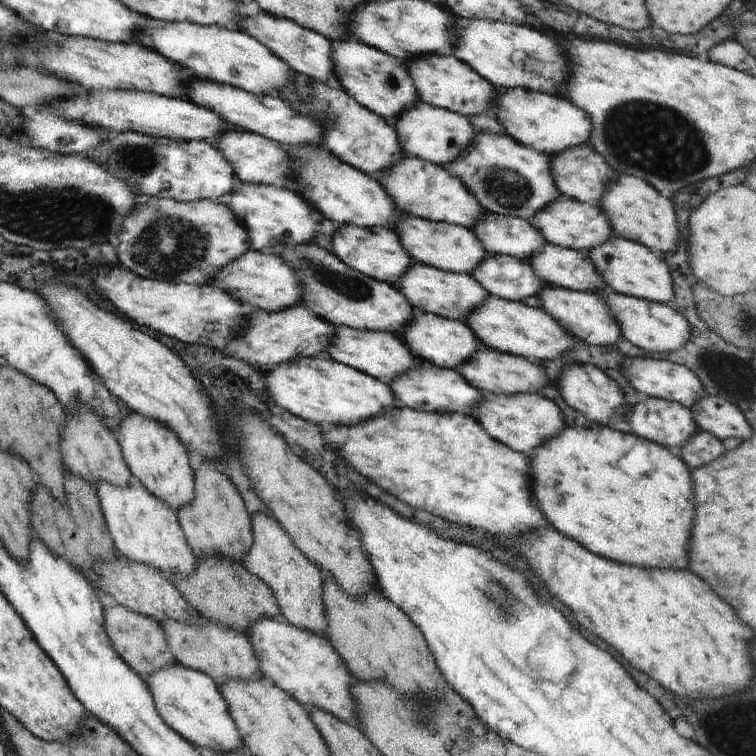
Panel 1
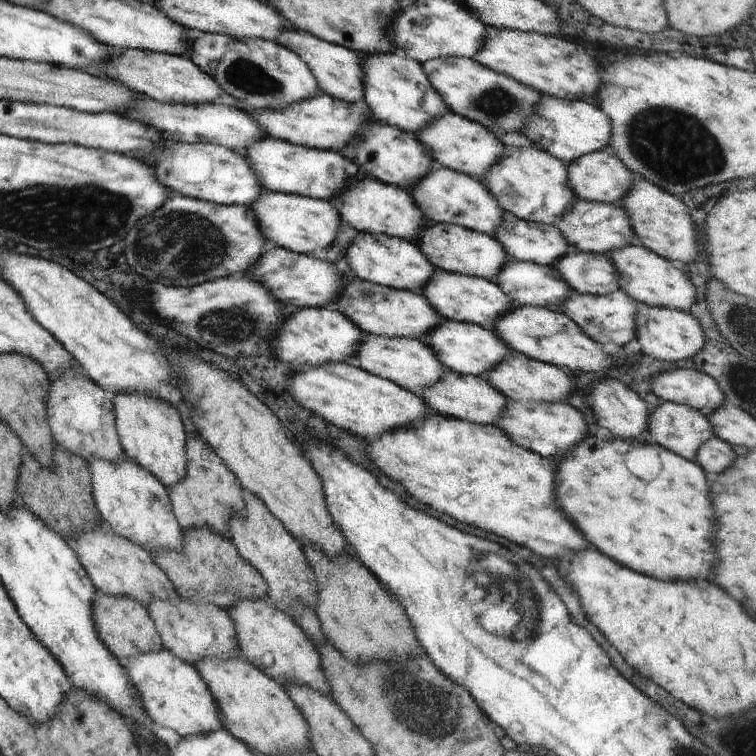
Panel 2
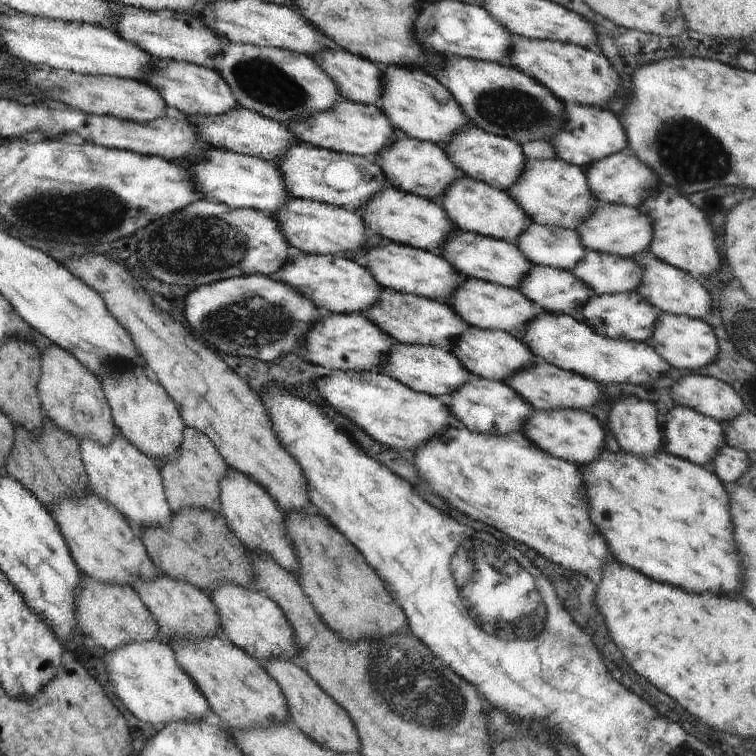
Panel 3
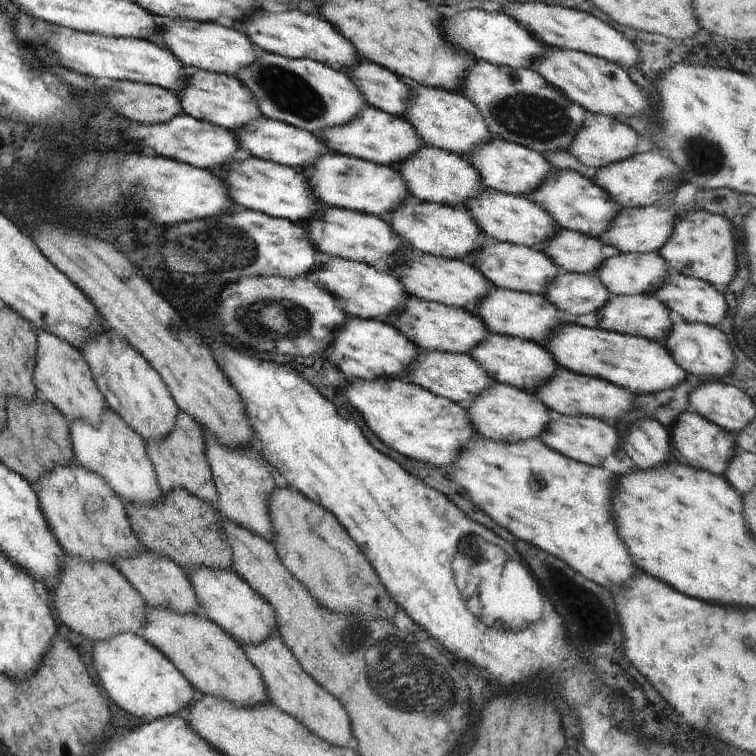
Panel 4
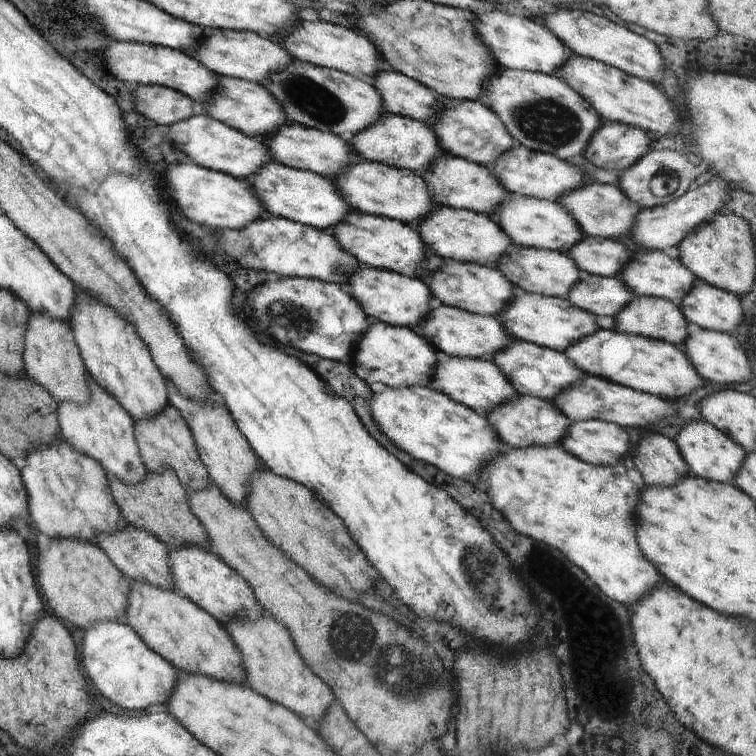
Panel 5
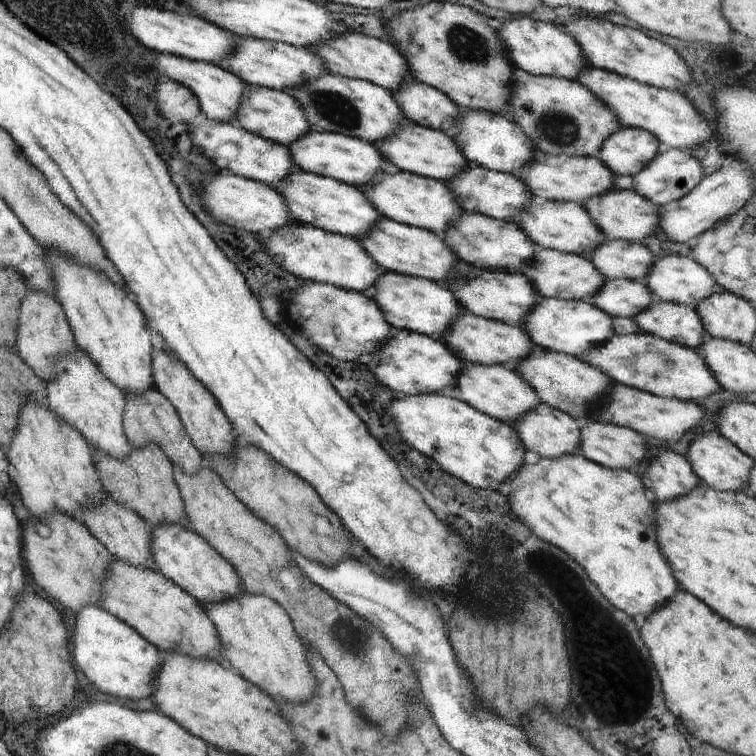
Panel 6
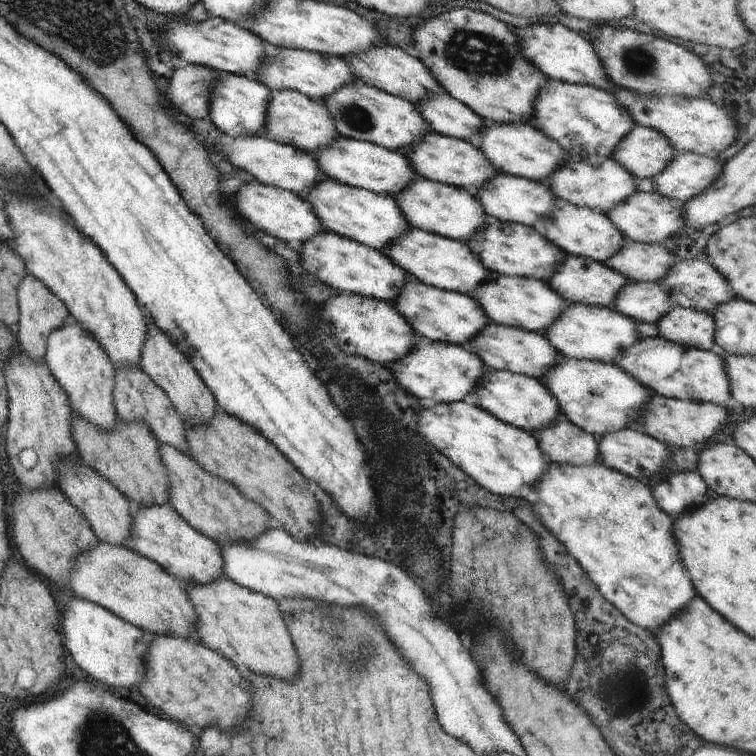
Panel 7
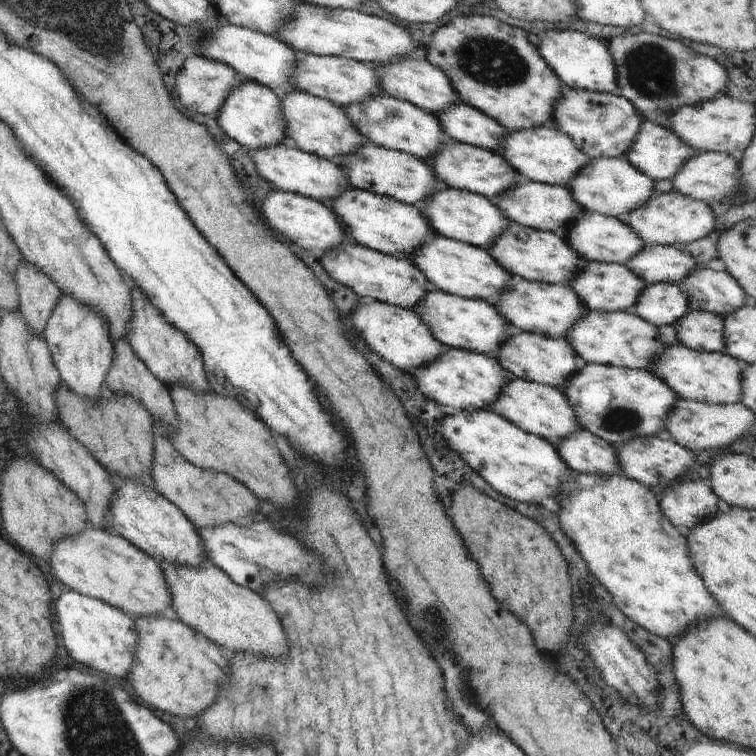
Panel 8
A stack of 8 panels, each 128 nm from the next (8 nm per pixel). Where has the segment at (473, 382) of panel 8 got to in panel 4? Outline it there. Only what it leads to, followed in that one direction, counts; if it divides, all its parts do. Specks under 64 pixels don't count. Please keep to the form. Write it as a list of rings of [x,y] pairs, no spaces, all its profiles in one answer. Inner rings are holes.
[[[350,317],[348,322],[342,326],[340,332],[334,336],[334,340],[330,342],[330,346],[326,348],[327,359],[334,367],[342,371],[348,380],[404,380],[408,378],[408,370],[412,366],[412,362],[416,360],[416,356],[421,350],[408,340],[398,328],[389,322],[388,319],[362,319],[358,317]]]

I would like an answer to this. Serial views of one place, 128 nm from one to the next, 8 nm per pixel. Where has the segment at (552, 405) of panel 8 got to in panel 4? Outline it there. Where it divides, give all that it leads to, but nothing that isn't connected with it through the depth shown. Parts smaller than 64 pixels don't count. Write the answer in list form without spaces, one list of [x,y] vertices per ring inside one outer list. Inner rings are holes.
[[[421,351],[408,370],[408,378],[404,380],[460,405],[469,405],[482,390],[494,384],[494,378],[474,358],[467,354],[441,351]]]

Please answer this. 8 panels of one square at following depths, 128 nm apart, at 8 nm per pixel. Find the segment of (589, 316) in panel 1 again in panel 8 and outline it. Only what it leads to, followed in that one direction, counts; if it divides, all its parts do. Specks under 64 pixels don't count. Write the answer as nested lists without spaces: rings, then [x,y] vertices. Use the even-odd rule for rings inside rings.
[[[696,308],[673,326],[676,338],[686,348],[721,353],[725,350],[723,317]]]

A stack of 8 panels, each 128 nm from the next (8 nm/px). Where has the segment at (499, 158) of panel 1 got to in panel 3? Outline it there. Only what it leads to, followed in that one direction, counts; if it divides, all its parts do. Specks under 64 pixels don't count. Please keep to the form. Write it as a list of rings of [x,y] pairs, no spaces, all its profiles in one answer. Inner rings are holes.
[[[560,157],[526,159],[525,167],[507,192],[534,223],[577,230],[593,211],[598,200],[588,188],[585,171]]]

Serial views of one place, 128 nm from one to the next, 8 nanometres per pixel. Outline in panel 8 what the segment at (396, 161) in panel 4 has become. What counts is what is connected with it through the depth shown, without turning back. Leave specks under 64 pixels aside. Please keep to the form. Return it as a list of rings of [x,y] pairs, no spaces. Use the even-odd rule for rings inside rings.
[[[445,133],[442,136],[442,141],[445,144],[441,146],[440,152],[436,152],[434,158],[428,161],[434,168],[441,185],[463,189],[480,194],[490,200],[496,200],[516,184],[514,176],[517,171],[506,162],[500,153],[454,141]]]

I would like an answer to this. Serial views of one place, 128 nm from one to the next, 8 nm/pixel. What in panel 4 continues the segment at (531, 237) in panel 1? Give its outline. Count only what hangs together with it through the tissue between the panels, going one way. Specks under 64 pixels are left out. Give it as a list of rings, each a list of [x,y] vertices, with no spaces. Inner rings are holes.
[[[559,228],[543,252],[563,271],[594,273],[607,258],[602,252],[605,246],[600,238]]]

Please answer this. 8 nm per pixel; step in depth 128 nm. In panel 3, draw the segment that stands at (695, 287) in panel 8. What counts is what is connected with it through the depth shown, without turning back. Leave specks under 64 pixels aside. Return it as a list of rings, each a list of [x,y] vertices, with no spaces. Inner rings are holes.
[[[586,251],[570,272],[597,295],[632,292],[642,282],[642,266],[634,258],[600,251]]]

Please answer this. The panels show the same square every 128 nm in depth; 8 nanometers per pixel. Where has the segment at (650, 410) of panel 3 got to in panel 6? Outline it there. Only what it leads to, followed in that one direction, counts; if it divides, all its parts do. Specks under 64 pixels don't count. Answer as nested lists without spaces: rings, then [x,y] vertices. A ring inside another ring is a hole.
[[[660,450],[642,476],[642,484],[652,499],[662,504],[692,492],[703,483],[694,474],[688,460],[672,450]]]

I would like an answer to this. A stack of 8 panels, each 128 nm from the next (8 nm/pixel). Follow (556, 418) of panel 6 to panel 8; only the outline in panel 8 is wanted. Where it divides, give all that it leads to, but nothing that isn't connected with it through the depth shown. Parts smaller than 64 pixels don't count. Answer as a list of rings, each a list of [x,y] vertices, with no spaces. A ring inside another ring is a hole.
[[[581,427],[576,428],[562,442],[558,442],[555,448],[560,458],[578,474],[612,478],[622,470],[616,456],[616,448]]]

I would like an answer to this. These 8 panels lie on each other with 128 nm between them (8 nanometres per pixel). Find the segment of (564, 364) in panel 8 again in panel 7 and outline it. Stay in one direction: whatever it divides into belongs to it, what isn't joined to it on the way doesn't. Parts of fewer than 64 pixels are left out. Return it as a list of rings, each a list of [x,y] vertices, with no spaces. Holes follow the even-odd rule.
[[[488,321],[484,330],[467,346],[472,353],[484,362],[487,370],[506,370],[512,373],[525,374],[532,379],[543,380],[544,374],[558,362],[554,346],[550,346],[543,333],[530,332],[520,328],[495,324]]]

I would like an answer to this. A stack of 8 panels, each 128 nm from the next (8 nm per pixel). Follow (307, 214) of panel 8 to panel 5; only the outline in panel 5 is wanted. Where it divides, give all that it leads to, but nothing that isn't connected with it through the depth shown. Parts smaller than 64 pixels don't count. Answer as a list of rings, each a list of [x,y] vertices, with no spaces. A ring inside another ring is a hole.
[[[187,160],[174,163],[165,170],[165,178],[182,214],[196,224],[213,229],[240,230],[256,217],[266,214],[266,210],[257,199],[256,190],[245,179],[237,179],[224,172],[213,171]]]

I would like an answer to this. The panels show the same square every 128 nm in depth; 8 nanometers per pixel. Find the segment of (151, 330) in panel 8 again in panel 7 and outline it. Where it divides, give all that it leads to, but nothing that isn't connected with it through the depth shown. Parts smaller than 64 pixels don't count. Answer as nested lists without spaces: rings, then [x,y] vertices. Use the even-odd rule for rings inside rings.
[[[149,319],[146,326],[146,340],[140,350],[139,368],[152,378],[154,384],[158,384],[158,387],[168,394],[180,417],[184,416],[196,424],[208,424],[212,420],[214,410],[218,407],[212,392],[204,384],[204,380],[198,376],[198,372],[192,368],[188,356],[182,354],[174,346],[174,342],[170,342],[170,338]]]

